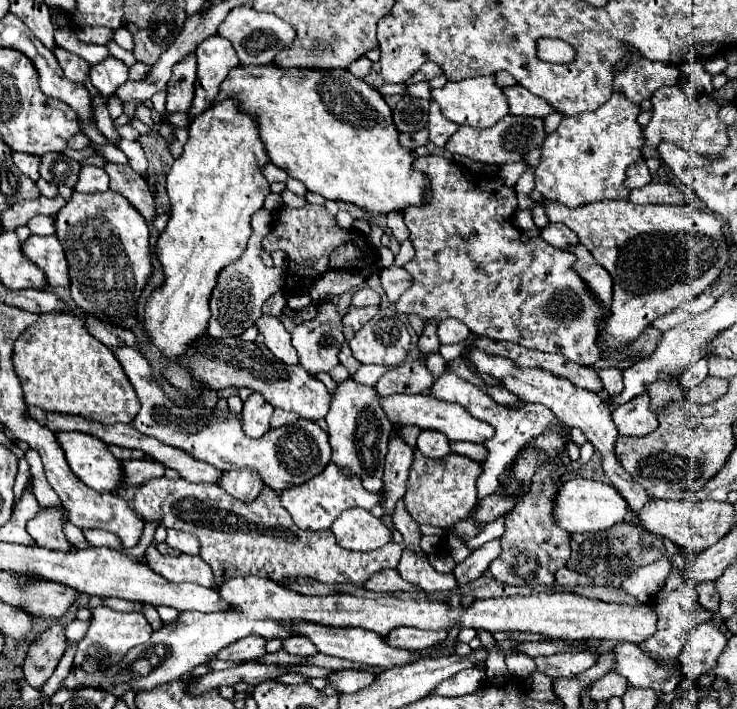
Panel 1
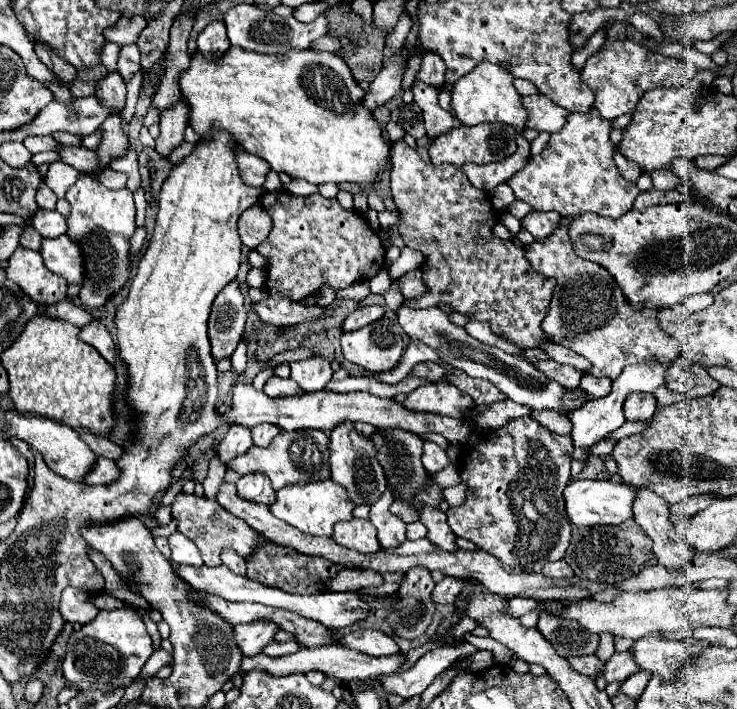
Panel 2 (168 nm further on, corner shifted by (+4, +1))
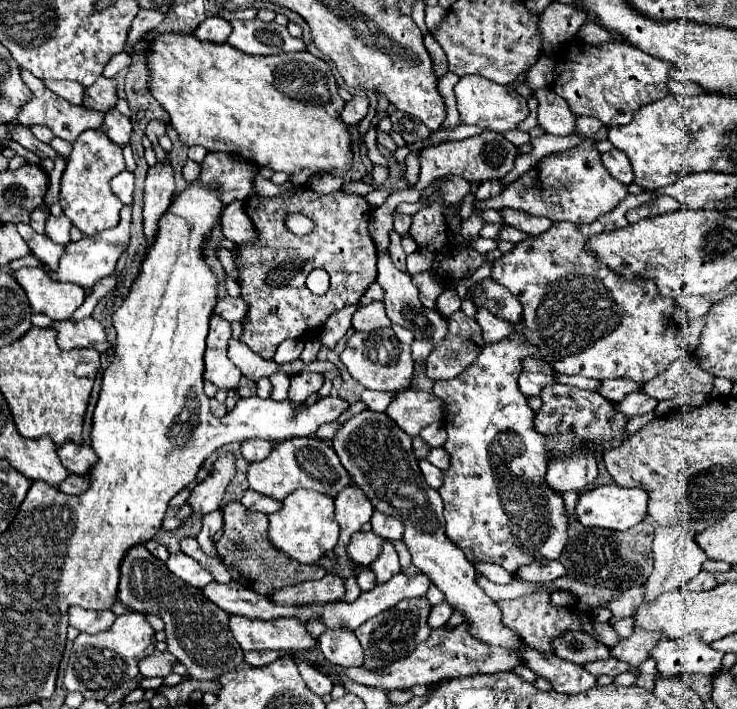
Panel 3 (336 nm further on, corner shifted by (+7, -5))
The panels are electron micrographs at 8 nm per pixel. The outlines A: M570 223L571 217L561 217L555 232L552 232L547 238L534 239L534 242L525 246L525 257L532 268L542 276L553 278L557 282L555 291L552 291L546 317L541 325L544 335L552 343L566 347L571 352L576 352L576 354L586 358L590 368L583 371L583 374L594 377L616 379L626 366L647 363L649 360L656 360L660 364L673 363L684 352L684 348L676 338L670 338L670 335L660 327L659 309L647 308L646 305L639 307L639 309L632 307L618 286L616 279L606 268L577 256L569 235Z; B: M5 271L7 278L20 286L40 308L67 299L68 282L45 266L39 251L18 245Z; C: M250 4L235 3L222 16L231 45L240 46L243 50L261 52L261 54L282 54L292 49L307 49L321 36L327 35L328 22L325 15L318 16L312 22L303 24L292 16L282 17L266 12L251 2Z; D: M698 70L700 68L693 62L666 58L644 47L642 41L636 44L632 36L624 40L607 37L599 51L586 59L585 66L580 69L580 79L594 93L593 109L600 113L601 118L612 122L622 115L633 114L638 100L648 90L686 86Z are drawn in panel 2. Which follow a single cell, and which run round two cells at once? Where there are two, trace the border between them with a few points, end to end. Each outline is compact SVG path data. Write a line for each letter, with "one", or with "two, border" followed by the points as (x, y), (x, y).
A: one
B: one
C: one
D: one

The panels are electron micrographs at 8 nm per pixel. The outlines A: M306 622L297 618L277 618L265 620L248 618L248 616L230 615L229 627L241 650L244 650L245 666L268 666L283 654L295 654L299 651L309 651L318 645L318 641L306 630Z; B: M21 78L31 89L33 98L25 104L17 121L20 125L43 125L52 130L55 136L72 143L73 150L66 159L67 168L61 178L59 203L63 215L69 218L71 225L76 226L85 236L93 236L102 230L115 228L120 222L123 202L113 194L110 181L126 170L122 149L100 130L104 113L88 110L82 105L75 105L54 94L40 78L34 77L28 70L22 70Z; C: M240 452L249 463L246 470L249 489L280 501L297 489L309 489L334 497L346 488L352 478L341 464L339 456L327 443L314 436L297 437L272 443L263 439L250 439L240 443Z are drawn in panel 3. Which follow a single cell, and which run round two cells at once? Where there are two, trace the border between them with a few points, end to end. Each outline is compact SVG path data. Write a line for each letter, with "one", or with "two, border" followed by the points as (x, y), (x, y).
A: two, border (244, 653), (256, 650), (277, 649), (282, 654)
B: two, border (99, 128), (84, 130), (72, 143)
C: two, border (275, 443), (269, 453), (262, 459), (249, 463)

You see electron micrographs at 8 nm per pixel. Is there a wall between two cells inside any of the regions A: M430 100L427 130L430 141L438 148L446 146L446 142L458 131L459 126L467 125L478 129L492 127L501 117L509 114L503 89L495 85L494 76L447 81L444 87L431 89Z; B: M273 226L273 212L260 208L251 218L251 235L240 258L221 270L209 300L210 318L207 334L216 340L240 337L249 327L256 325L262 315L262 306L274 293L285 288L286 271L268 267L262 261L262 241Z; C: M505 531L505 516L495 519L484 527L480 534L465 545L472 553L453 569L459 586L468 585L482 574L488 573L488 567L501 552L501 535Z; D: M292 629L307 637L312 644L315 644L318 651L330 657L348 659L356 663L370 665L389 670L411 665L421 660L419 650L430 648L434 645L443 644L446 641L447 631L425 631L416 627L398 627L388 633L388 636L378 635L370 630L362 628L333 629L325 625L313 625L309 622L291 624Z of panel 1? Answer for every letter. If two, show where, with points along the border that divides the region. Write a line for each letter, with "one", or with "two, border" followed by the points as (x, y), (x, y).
A: two, border (431, 101), (435, 102), (445, 118), (459, 125)
B: one
C: two, border (500, 538), (492, 538), (472, 552)
D: two, border (386, 637), (387, 642), (394, 647), (418, 650)

